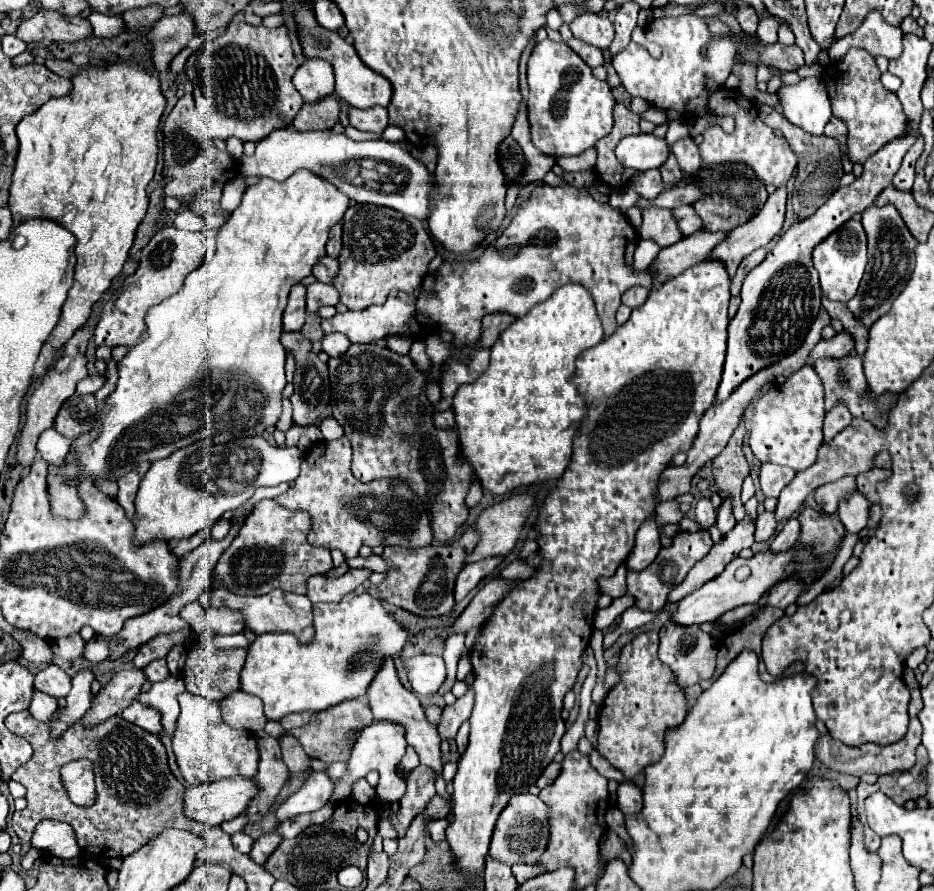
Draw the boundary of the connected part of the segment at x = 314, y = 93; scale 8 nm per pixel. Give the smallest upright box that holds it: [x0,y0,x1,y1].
[293,58,333,102]

